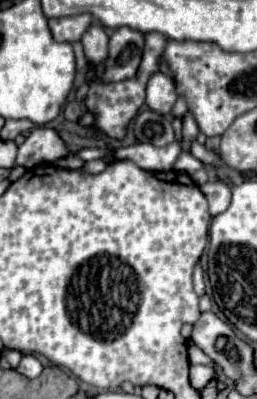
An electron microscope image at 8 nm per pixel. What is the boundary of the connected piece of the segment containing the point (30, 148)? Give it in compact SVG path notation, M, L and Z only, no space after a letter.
M36 127L32 129L32 133L26 137L26 141L18 147L18 159L22 159L24 167L34 167L40 161L48 161L54 163L56 159L64 157L66 145L64 141L58 137L58 133L54 129L48 127Z

